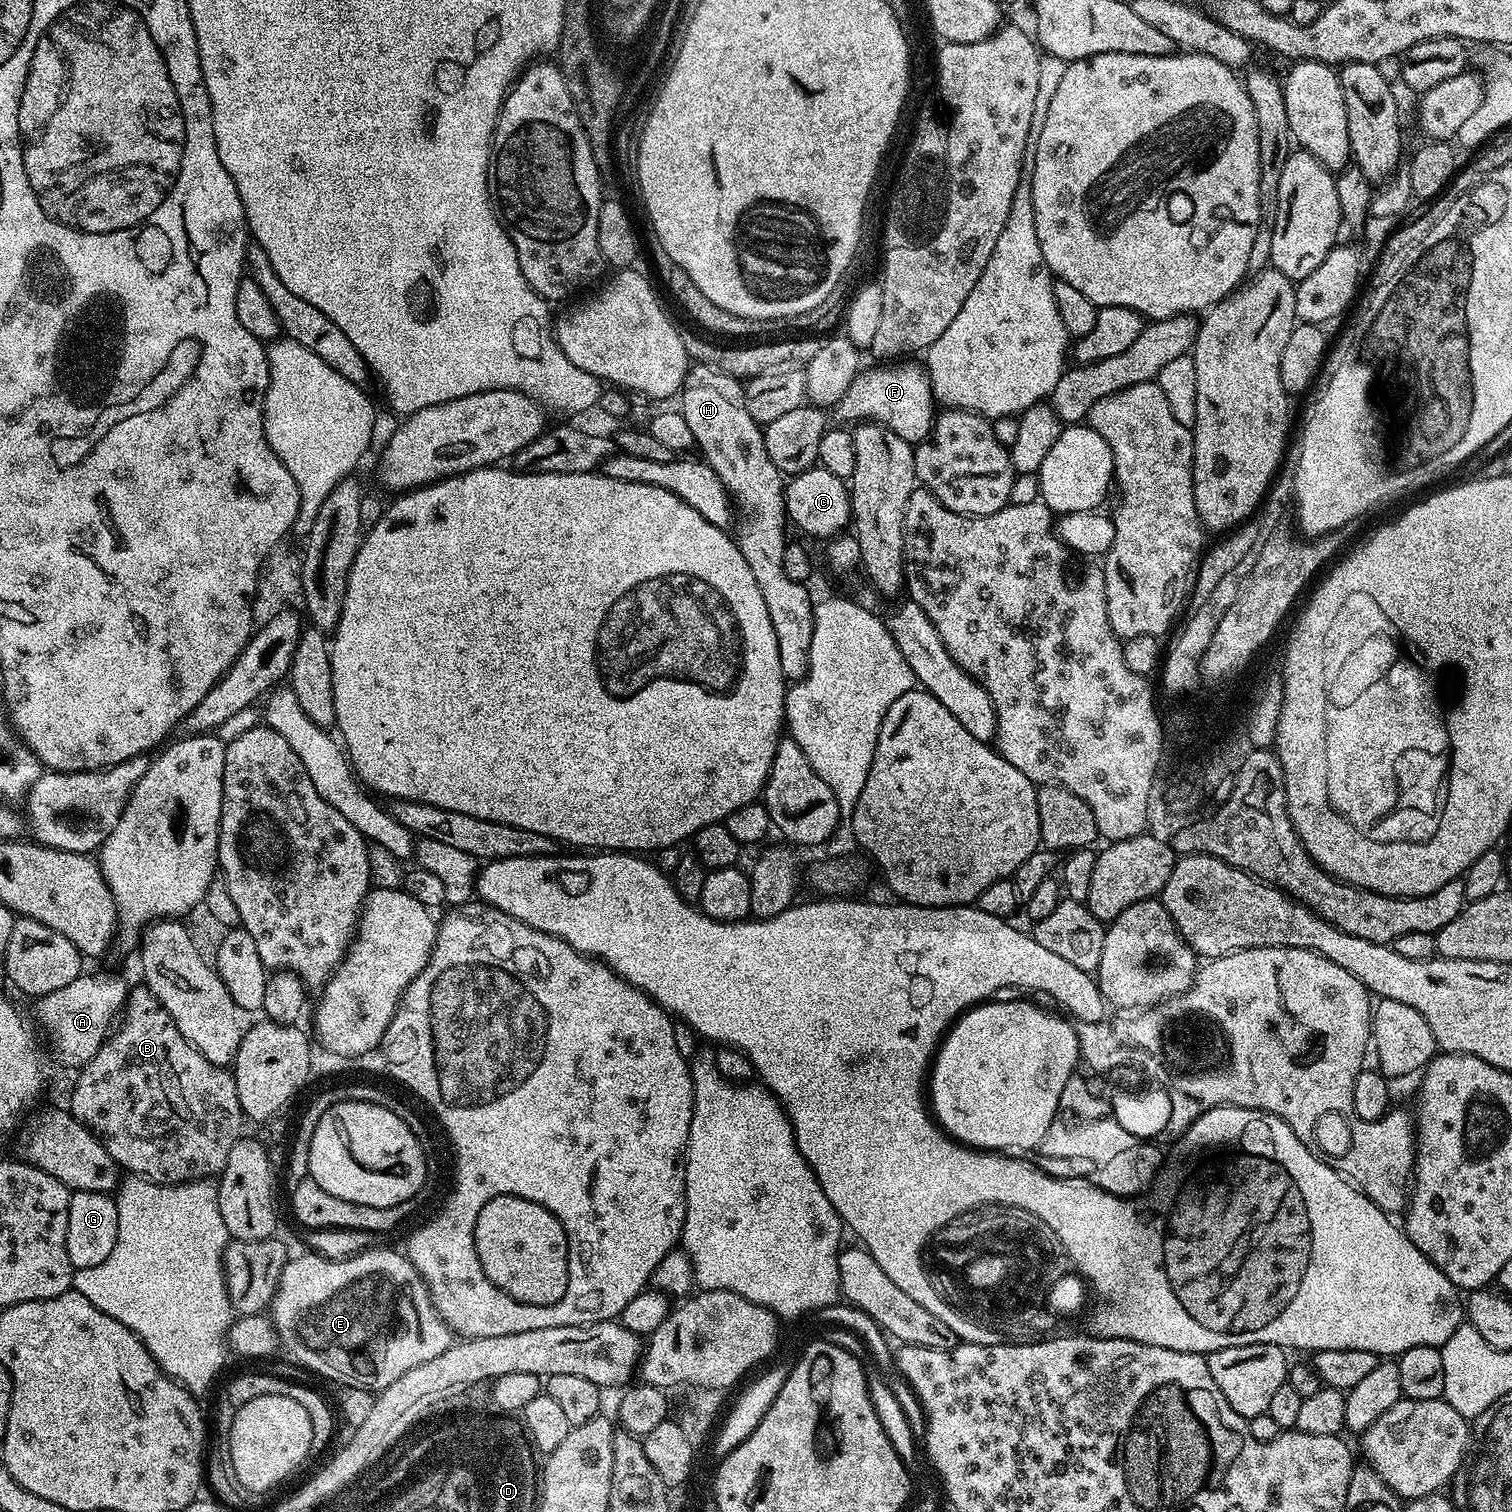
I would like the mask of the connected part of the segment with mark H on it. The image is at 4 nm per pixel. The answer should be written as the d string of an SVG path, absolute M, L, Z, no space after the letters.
M693 363L678 393L678 410L686 418L686 426L696 439L699 455L711 466L714 474L728 487L738 509L740 536L738 543L746 566L754 573L754 582L762 590L770 622L778 638L778 658L782 662L785 681L801 680L808 669L810 638L814 634L814 599L808 593L807 583L790 578L784 565L784 489L786 476L770 462L766 450L764 429L750 418L744 401L744 384L730 374L709 364Z

